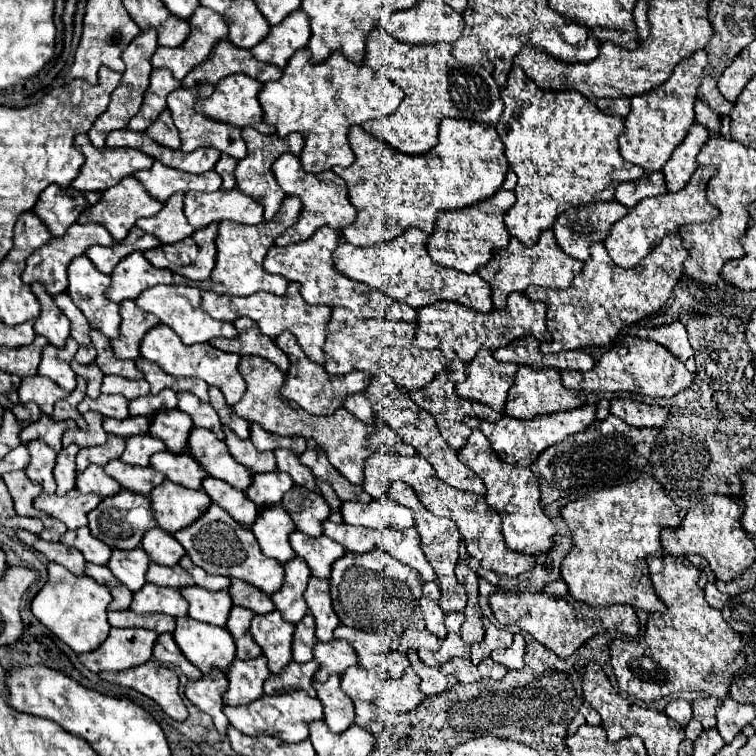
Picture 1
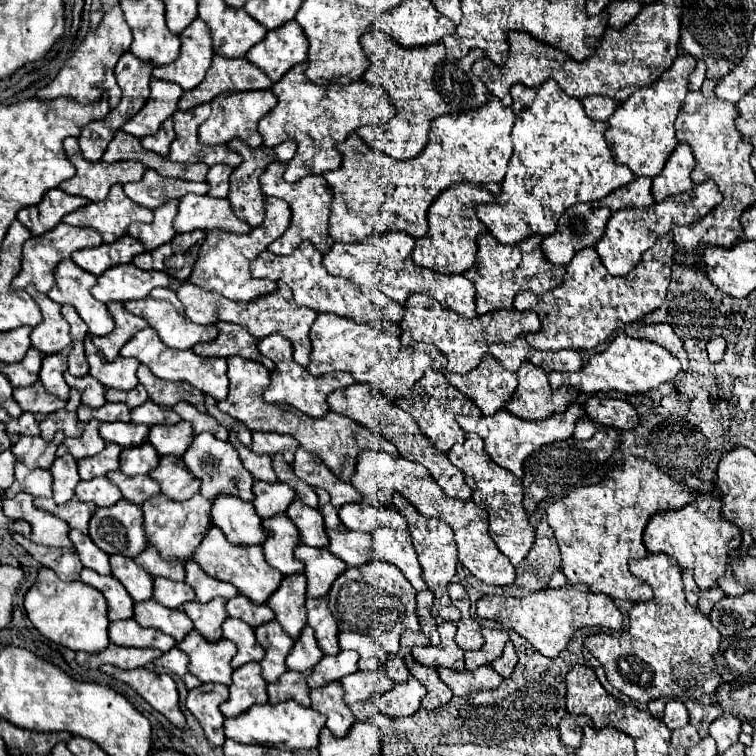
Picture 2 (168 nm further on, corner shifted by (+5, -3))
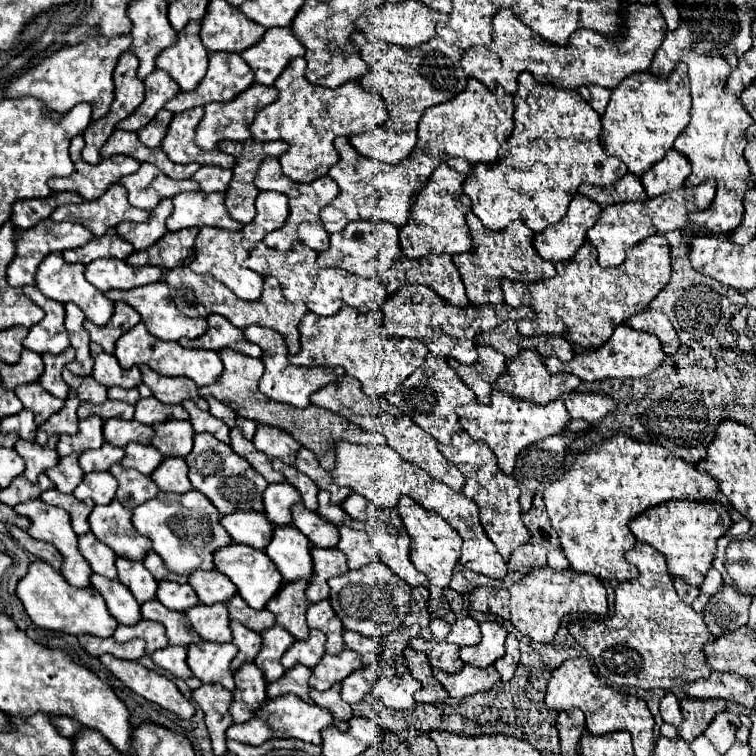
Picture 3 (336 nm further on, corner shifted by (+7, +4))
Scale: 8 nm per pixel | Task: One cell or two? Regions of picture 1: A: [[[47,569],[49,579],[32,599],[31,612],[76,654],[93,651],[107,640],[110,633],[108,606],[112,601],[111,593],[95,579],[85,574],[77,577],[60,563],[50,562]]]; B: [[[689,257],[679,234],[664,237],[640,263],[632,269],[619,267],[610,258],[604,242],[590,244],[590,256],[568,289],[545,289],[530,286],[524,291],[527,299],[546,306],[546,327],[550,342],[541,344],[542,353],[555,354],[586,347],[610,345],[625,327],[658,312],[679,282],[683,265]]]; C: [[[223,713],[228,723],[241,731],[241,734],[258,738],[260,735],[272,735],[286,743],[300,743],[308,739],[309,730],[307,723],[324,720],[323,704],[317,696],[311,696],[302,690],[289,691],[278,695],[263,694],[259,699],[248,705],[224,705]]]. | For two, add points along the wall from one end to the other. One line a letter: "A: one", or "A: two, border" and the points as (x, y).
A: one
B: one
C: one

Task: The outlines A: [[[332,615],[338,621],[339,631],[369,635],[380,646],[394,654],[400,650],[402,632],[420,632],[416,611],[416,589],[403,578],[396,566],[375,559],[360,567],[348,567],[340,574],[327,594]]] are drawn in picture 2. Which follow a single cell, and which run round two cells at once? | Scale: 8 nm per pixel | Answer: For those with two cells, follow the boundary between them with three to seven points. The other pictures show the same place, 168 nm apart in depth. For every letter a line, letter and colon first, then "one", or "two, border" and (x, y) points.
A: one

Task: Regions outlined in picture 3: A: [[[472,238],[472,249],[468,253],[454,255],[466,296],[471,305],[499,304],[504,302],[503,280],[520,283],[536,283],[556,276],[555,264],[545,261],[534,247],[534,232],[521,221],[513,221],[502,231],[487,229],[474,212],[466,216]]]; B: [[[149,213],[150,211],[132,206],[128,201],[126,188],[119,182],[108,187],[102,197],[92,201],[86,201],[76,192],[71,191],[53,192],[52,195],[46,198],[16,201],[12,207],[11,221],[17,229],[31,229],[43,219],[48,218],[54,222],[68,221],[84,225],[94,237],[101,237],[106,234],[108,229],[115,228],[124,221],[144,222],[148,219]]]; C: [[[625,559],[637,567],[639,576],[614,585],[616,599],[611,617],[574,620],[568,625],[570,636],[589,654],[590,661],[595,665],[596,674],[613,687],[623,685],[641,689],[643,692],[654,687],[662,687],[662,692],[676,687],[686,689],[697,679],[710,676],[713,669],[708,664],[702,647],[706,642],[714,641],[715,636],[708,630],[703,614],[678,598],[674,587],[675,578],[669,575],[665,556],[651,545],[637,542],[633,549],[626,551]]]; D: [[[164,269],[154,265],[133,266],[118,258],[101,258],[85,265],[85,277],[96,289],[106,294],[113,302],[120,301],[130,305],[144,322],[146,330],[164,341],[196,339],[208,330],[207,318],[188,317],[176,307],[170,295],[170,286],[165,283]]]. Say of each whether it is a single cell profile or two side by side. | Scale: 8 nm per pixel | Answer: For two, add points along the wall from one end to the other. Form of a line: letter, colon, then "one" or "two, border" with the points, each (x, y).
A: one
B: two, border (84, 201), (60, 204), (49, 215), (49, 218)
C: one
D: two, border (163, 279), (130, 289), (110, 289), (105, 293)

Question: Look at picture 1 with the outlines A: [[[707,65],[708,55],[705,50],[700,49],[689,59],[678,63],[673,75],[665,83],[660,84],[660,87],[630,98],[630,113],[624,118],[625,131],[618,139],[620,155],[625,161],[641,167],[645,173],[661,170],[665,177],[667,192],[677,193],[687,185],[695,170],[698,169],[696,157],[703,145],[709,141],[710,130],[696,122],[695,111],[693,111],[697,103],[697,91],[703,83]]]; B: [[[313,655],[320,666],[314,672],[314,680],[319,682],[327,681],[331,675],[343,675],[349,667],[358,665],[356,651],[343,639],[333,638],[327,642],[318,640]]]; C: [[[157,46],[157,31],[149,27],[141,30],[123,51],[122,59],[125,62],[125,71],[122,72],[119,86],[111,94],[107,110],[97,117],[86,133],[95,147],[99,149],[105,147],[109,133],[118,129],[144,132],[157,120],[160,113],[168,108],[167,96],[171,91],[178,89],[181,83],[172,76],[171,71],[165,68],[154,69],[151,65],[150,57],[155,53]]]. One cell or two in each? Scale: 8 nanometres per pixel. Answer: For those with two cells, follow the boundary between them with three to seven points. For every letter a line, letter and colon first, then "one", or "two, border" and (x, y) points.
A: two, border (696, 122), (686, 132), (661, 169)
B: one
C: two, border (153, 68), (149, 74), (147, 86), (142, 93), (141, 104), (128, 120), (126, 128)

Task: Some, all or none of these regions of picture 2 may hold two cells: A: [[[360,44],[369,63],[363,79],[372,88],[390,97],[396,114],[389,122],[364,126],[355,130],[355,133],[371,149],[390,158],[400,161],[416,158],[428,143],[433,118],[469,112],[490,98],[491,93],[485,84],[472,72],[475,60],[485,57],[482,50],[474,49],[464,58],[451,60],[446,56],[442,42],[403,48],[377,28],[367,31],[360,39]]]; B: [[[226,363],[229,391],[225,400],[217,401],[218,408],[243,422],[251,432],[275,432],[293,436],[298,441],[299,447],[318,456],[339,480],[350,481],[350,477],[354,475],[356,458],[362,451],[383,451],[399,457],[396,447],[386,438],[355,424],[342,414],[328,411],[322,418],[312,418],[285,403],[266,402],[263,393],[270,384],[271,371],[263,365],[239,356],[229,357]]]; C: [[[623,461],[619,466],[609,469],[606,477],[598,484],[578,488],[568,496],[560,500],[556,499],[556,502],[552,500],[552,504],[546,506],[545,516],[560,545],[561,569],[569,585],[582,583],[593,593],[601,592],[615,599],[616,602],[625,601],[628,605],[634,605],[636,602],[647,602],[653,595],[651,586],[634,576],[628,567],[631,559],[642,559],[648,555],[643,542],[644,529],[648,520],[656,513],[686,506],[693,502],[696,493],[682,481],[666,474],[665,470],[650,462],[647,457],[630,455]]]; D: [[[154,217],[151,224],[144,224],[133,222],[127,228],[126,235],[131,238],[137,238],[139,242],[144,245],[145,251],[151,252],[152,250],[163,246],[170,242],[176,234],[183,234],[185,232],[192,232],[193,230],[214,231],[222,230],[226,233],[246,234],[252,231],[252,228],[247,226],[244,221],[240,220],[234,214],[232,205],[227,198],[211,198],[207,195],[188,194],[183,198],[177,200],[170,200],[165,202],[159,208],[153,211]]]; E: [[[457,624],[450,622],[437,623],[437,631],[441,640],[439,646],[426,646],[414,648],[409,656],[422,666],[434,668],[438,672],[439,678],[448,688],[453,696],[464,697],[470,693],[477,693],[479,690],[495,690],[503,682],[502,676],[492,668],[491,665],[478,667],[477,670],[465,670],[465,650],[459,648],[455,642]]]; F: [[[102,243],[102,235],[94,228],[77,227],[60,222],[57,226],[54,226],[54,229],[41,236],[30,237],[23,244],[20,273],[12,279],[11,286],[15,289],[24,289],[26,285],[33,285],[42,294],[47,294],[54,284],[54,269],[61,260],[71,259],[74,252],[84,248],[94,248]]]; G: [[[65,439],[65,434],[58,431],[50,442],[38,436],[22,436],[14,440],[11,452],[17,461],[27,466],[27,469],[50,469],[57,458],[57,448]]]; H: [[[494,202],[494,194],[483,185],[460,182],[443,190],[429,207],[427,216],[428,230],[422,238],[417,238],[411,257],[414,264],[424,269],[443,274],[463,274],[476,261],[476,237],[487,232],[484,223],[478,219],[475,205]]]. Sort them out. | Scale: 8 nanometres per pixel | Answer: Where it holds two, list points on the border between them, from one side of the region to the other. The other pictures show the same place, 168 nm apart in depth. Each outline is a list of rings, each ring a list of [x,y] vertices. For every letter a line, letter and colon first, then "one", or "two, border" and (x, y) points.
A: one
B: one
C: one
D: two, border (179, 201), (172, 223), (173, 228), (177, 232)
E: two, border (434, 668), (443, 666), (456, 671), (464, 669)
F: one
G: one
H: one

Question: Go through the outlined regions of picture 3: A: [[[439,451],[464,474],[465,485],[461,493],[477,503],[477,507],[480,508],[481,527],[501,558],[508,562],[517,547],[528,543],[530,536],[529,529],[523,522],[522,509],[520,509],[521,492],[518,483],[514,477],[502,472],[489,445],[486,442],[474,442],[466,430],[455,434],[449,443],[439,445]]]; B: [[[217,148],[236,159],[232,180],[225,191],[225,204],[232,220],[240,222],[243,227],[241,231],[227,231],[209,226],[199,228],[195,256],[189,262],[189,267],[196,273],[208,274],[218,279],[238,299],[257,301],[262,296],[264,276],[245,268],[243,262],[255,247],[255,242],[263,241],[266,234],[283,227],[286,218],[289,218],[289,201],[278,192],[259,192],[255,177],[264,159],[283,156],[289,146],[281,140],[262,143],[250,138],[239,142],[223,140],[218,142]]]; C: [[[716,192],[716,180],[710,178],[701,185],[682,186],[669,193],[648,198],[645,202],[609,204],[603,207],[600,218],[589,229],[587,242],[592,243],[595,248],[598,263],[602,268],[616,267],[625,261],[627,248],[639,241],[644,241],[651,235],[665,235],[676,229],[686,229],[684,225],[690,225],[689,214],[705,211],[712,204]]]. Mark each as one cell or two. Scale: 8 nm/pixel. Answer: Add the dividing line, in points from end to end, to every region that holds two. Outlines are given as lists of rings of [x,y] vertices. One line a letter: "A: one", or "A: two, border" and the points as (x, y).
A: one
B: two, border (259, 192), (254, 199), (256, 214), (250, 222), (243, 226)
C: one

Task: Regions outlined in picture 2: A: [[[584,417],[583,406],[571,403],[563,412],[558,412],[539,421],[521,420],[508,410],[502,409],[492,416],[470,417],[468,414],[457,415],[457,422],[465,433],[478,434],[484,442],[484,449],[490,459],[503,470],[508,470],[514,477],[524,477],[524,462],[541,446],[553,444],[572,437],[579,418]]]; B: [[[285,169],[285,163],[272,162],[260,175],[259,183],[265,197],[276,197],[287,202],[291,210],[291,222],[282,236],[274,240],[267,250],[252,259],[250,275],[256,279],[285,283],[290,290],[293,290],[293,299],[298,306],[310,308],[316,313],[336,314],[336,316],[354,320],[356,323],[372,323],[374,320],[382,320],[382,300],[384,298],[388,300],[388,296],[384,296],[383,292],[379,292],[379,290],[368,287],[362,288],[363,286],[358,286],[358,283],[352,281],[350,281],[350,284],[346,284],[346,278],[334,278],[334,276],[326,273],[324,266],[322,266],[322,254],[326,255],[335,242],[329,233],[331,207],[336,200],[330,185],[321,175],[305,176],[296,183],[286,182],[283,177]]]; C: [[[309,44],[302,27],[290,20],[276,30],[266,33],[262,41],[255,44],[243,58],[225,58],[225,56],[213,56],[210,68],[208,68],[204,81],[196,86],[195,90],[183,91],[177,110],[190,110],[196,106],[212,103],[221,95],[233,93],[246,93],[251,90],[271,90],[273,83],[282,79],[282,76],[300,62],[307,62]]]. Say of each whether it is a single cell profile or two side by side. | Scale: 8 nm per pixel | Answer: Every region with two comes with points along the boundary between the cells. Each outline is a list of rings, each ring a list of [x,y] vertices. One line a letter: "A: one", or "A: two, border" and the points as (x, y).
A: one
B: two, border (267, 250), (276, 254), (287, 255), (303, 241), (307, 240), (322, 253)
C: two, border (245, 58), (251, 61), (272, 83)

